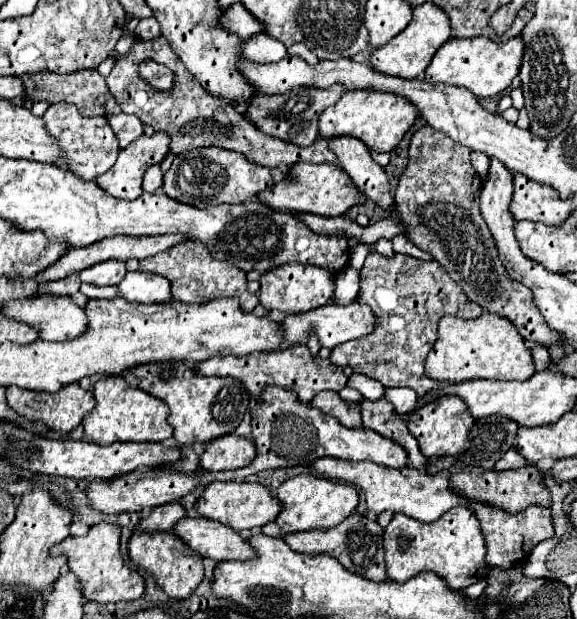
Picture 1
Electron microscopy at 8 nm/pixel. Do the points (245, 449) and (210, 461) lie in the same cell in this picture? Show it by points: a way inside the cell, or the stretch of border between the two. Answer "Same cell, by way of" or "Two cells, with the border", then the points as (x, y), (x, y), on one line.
Same cell, by way of (215, 449)

